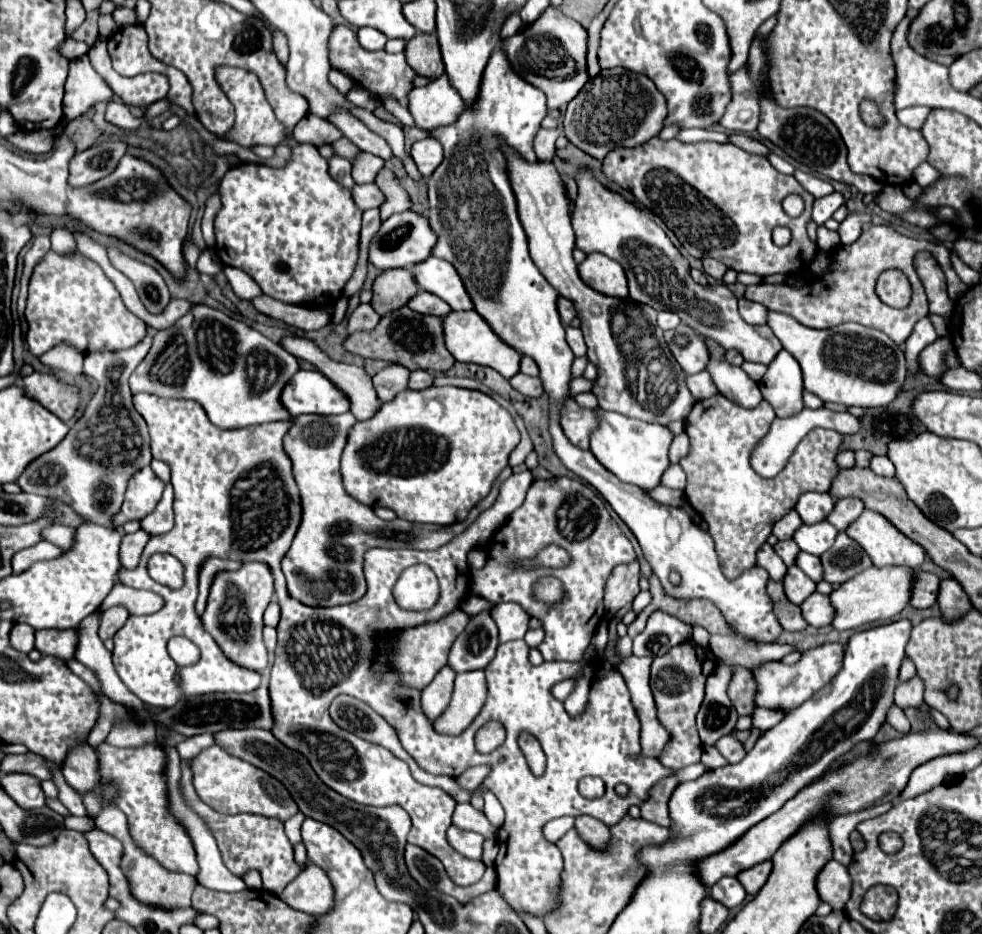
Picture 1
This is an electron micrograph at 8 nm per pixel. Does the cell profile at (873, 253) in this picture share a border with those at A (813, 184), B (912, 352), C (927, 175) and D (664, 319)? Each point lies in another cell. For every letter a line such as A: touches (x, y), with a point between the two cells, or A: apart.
A: apart
B: touches (913, 328)
C: apart
D: apart

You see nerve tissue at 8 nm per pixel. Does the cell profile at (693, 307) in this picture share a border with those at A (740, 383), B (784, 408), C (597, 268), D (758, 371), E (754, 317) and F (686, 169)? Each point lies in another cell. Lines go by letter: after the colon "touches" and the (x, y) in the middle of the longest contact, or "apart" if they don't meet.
A: touches (715, 343)
B: touches (774, 357)
C: touches (619, 263)
D: touches (755, 362)
E: touches (744, 319)
F: touches (639, 205)

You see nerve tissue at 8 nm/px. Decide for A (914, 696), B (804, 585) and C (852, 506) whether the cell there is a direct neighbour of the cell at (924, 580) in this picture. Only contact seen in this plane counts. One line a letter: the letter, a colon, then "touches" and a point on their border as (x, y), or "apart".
A: apart
B: apart
C: apart

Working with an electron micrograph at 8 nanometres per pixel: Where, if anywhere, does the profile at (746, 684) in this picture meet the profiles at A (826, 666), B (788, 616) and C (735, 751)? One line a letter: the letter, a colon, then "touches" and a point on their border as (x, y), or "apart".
A: touches (756, 688)
B: apart
C: apart

